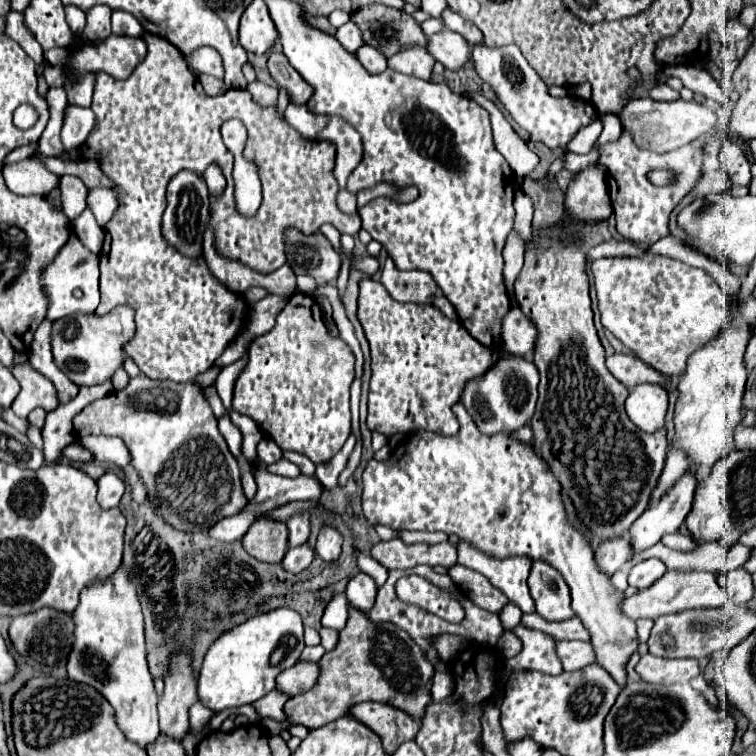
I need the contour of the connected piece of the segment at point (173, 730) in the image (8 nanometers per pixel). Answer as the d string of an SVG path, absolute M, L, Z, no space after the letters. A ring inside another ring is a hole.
M181 650L171 658L171 672L165 678L165 690L157 704L161 732L175 740L183 740L189 730L187 710L197 700L197 686L191 674L191 656Z

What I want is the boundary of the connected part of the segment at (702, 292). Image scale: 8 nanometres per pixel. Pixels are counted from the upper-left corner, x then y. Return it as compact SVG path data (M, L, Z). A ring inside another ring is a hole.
M645 252L641 258L599 258L591 272L601 324L663 374L683 374L687 358L727 326L727 298L701 268Z

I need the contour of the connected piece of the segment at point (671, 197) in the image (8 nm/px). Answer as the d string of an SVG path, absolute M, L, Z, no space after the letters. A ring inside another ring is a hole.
M623 132L617 142L603 146L601 164L609 168L607 184L619 234L627 240L647 240L647 244L653 244L655 240L669 236L667 220L671 214L671 206L677 206L681 198L697 184L701 176L701 162L703 152L699 148L687 144L665 154L647 152L637 148L627 132ZM653 170L669 170L673 174L673 180L667 186L655 186L649 180L649 172Z

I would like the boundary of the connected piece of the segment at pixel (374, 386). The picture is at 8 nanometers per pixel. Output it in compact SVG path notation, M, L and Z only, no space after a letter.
M373 278L359 280L359 298L357 298L357 318L365 330L365 336L371 346L371 388L369 388L369 430L377 430L385 436L393 436L397 432L409 434L413 430L431 430L443 436L451 436L459 432L459 422L451 412L453 404L463 396L463 388L467 380L475 380L483 376L491 364L495 362L493 348L485 344L477 344L473 336L469 336L467 328L461 322L453 322L441 314L439 308L429 304L403 304L393 300L383 284Z

